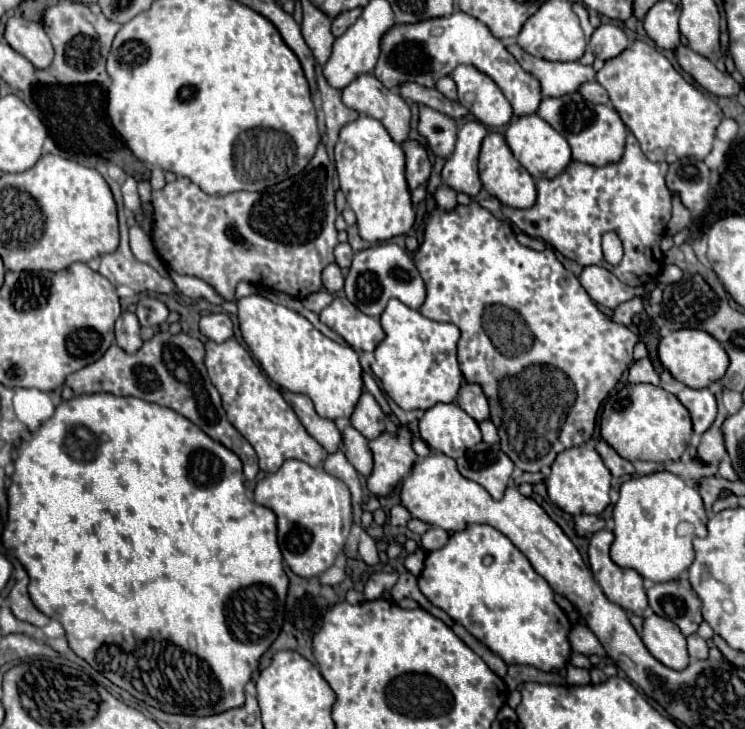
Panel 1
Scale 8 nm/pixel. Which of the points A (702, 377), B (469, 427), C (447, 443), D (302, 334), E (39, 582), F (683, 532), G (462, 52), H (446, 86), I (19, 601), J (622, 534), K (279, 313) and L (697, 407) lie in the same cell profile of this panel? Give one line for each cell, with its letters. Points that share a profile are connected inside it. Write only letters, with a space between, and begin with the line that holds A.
A
B C
D K
E
F J
G
H
I
L

